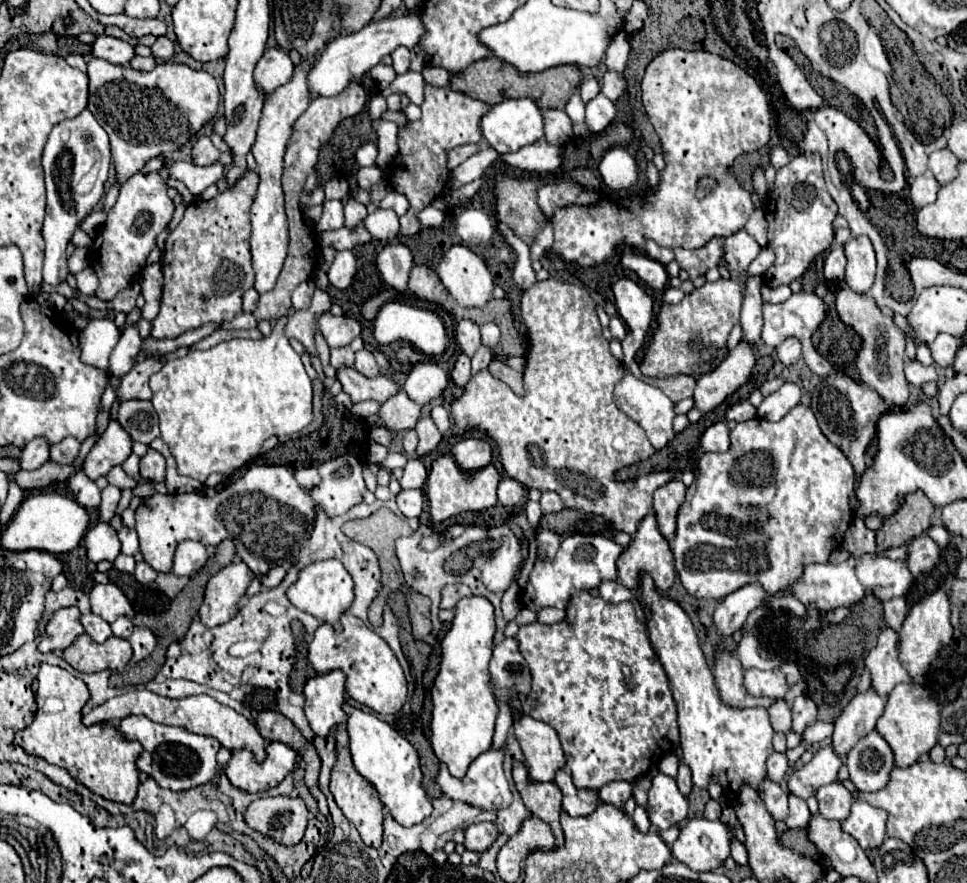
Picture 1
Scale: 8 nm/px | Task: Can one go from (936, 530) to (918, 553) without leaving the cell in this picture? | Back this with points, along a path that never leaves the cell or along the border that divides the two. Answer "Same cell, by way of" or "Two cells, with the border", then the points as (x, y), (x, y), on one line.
Two cells, with the border (926, 534), (929, 535), (931, 539), (934, 539), (942, 547), (942, 550), (944, 552)

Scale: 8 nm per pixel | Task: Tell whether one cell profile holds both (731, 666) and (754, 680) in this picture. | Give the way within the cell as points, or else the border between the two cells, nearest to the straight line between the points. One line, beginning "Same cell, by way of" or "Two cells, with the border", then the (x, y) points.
Two cells, with the border (744, 670), (744, 684), (747, 688), (747, 691), (753, 697), (773, 698), (775, 701)

